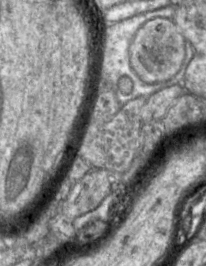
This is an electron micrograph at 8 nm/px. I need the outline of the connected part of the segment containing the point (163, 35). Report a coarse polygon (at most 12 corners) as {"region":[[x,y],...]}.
{"region":[[156,17],[135,33],[130,65],[146,83],[175,76],[185,38]]}

